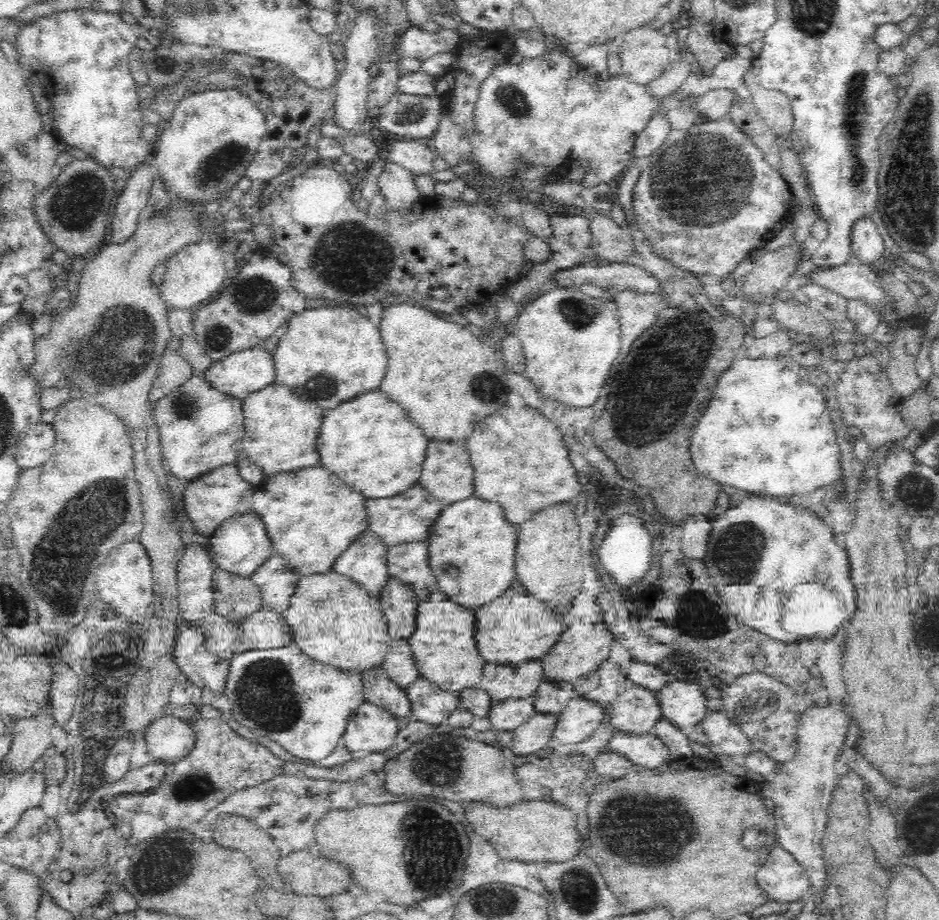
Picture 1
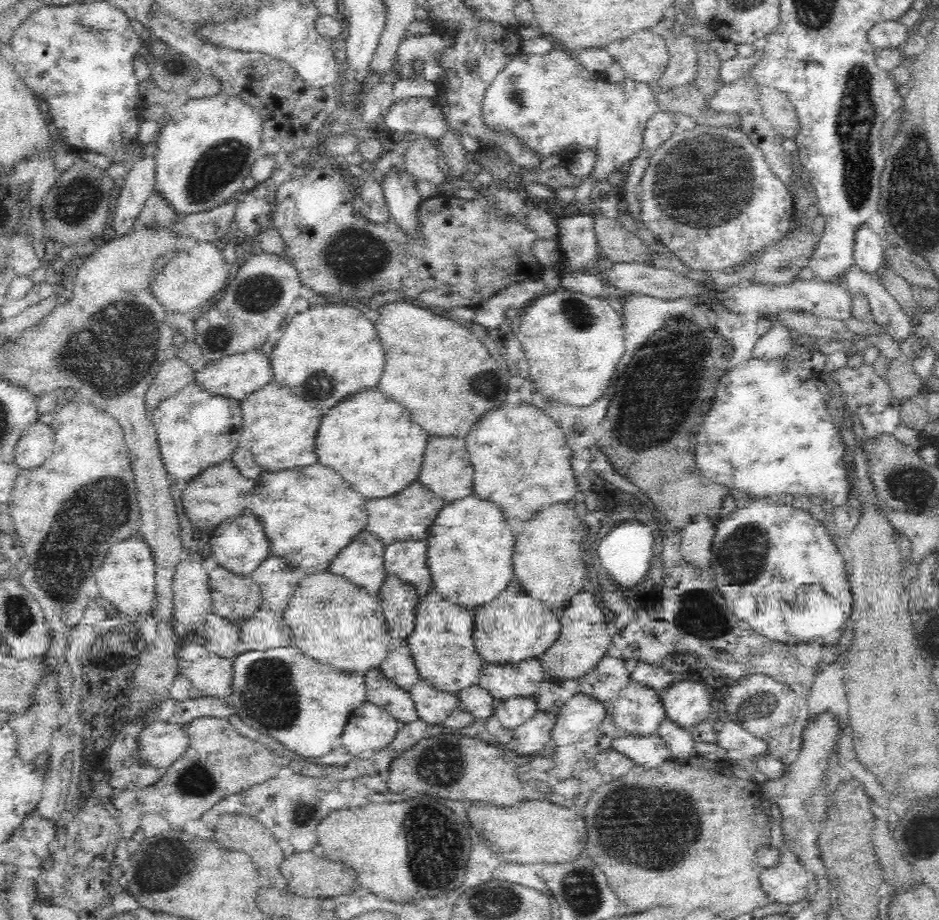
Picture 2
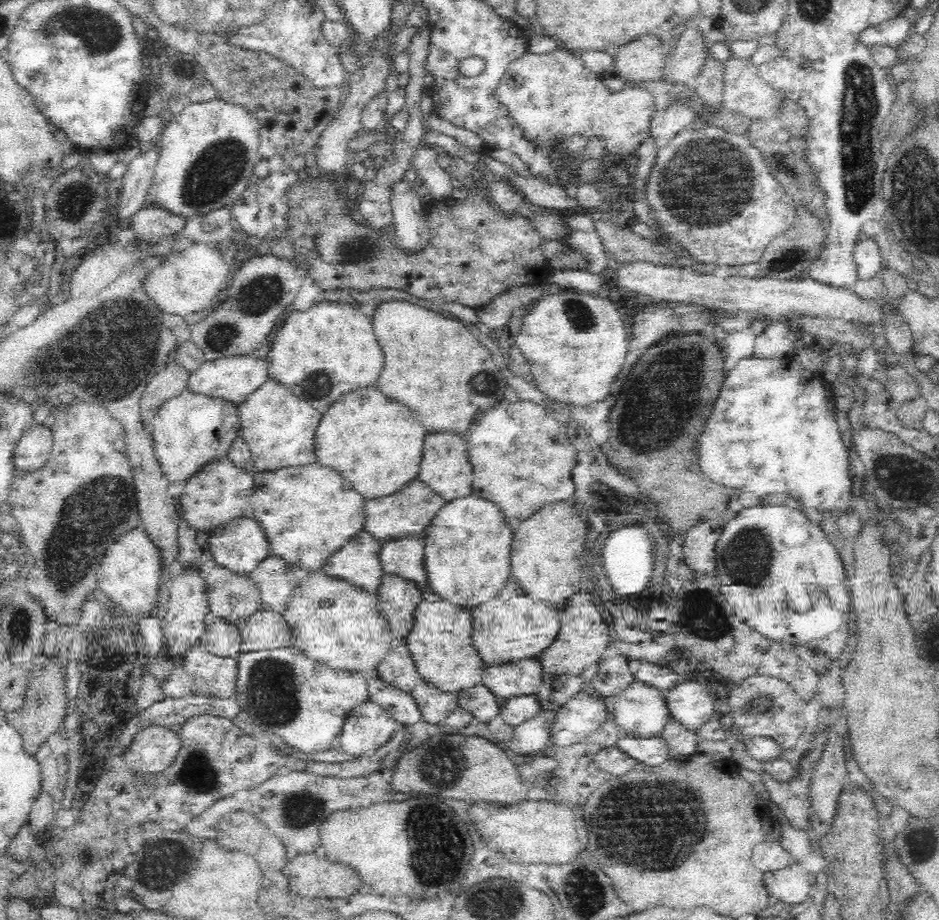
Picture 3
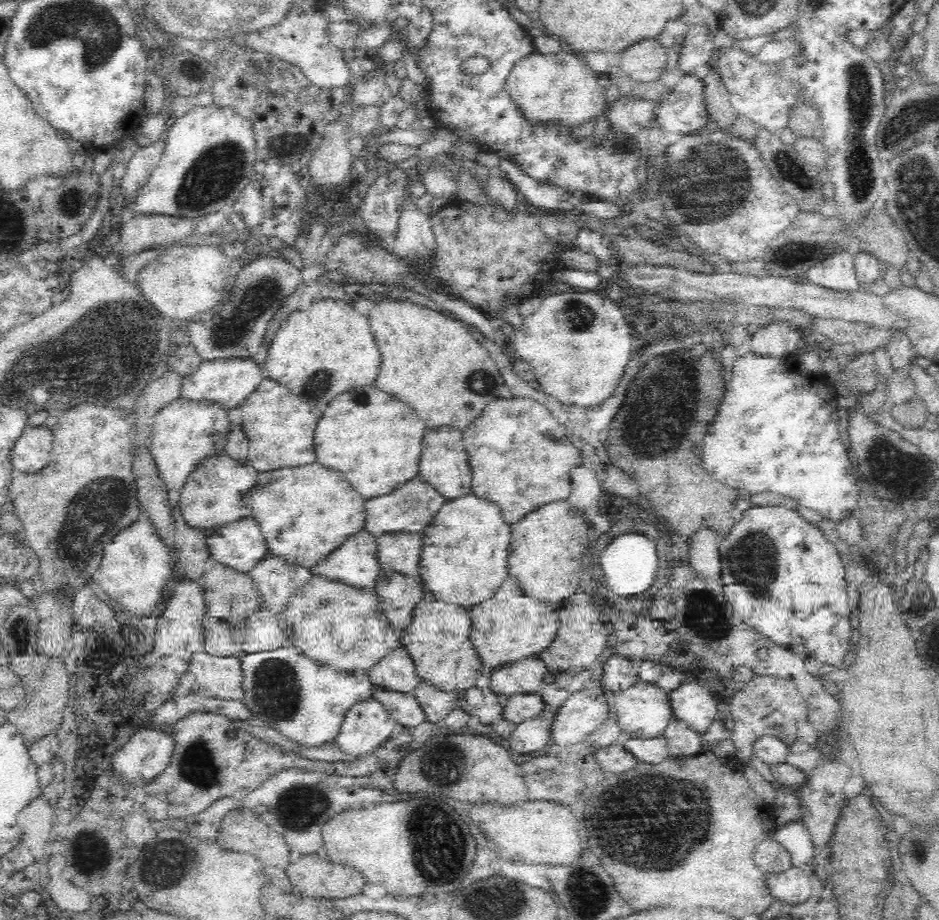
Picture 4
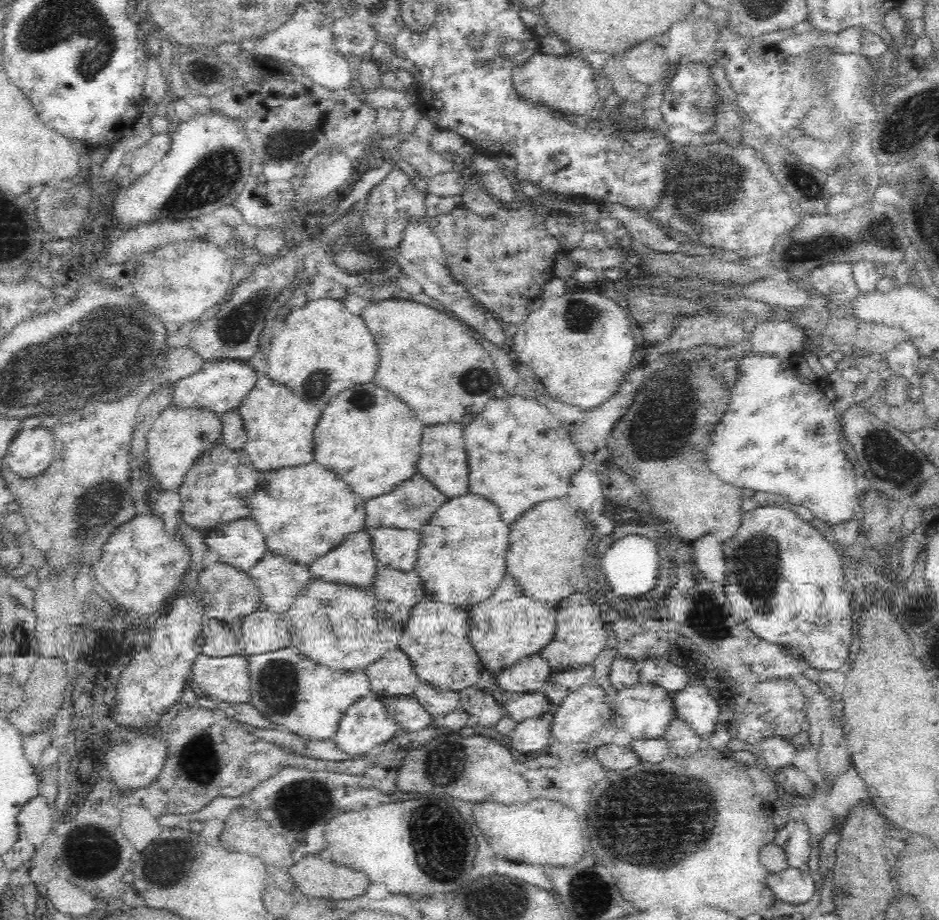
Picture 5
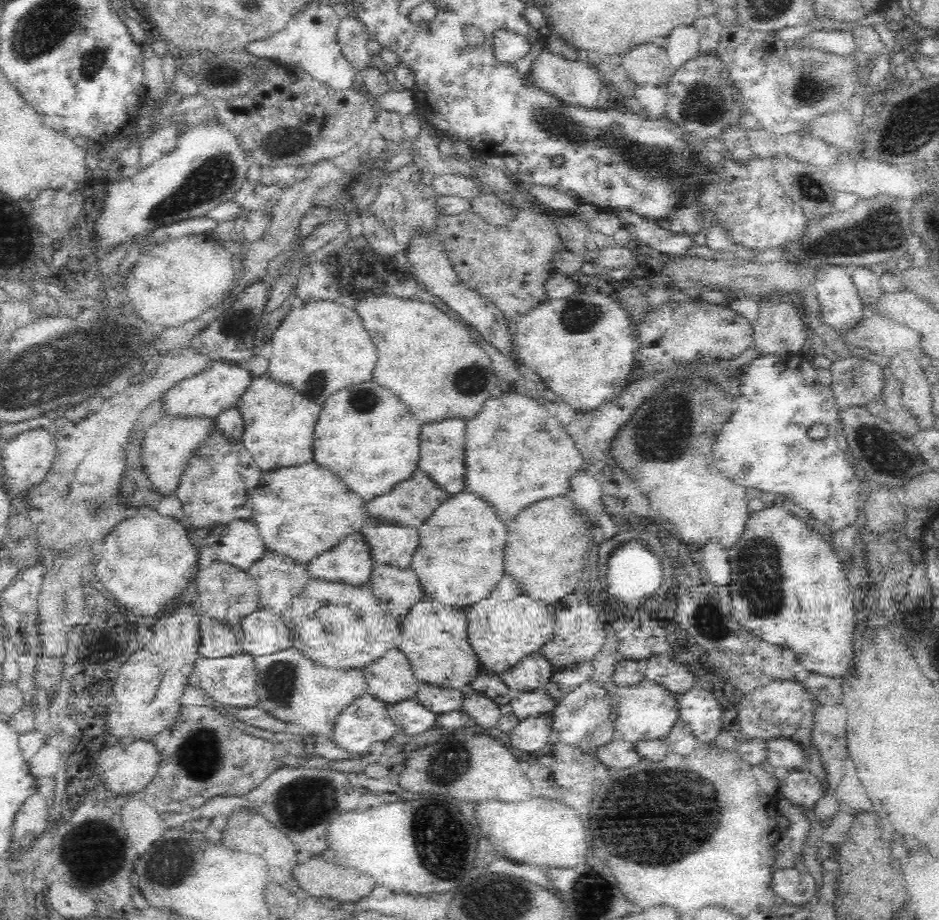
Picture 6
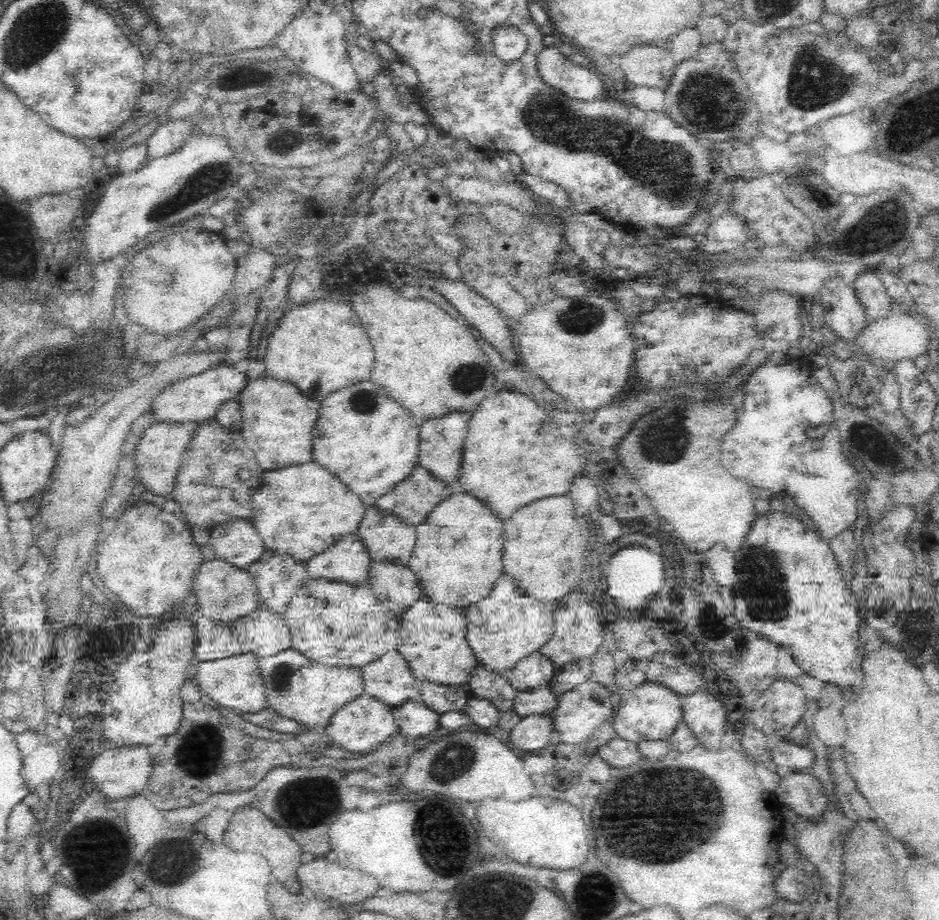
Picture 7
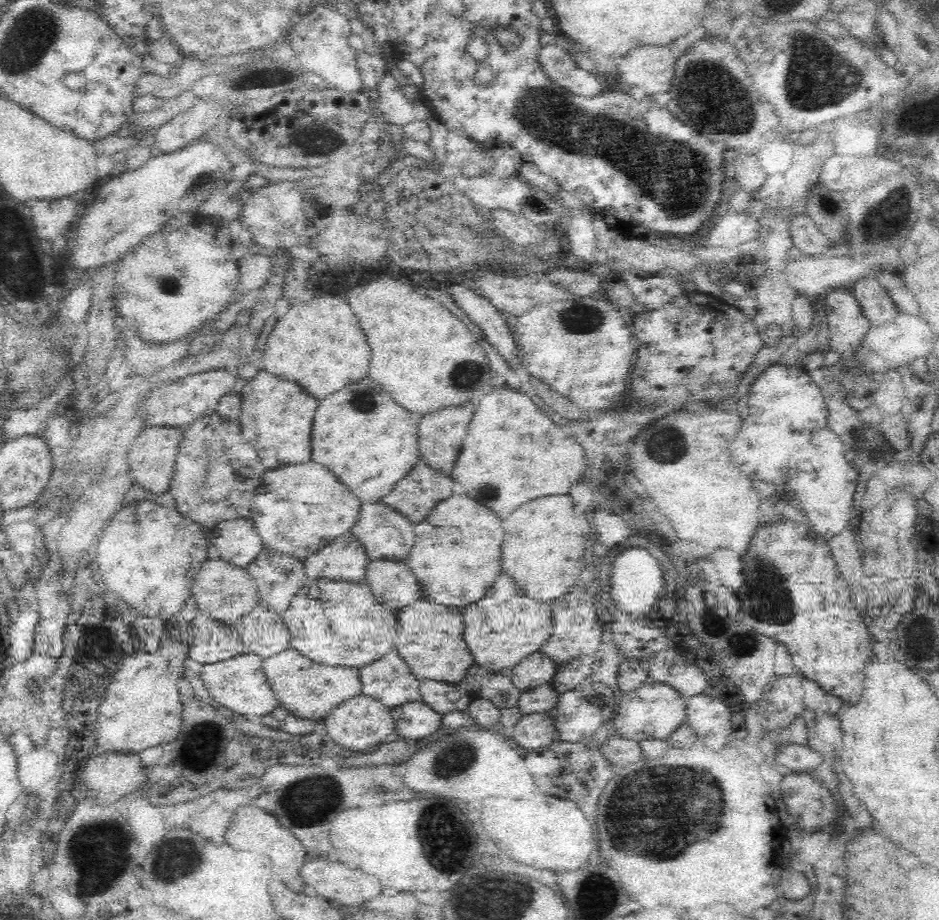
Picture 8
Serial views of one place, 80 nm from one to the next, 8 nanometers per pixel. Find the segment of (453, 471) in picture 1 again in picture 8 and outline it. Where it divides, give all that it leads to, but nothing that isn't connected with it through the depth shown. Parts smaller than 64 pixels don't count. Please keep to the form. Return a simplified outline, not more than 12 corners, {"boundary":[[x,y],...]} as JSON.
{"boundary":[[478,400],[420,420],[422,460],[452,464]]}

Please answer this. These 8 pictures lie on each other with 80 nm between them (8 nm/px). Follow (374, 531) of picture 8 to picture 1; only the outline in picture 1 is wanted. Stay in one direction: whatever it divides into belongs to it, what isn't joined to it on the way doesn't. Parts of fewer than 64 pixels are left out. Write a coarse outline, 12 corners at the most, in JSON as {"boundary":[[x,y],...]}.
{"boundary":[[427,541],[392,545],[389,576],[411,584],[420,600],[438,591]]}

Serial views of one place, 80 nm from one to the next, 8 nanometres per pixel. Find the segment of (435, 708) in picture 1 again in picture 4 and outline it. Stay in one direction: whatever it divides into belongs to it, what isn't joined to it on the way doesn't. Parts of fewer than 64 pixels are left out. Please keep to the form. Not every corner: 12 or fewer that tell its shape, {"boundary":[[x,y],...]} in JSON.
{"boundary":[[426,682],[412,695],[441,724],[459,706],[457,691],[443,691]]}

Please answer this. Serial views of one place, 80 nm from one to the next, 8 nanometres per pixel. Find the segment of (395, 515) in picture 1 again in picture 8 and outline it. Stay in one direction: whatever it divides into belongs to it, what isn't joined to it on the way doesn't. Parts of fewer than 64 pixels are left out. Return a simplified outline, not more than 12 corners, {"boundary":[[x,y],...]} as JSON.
{"boundary":[[418,462],[384,496],[422,522],[454,492],[450,472]]}

